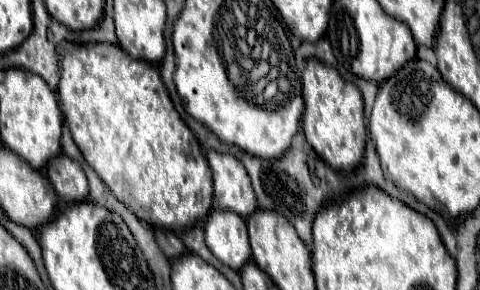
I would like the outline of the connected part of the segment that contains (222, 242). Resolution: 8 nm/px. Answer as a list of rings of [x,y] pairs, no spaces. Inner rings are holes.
[[[214,209],[204,225],[206,245],[212,255],[234,271],[240,271],[252,261],[252,249],[248,243],[248,231],[242,217],[232,211]]]

